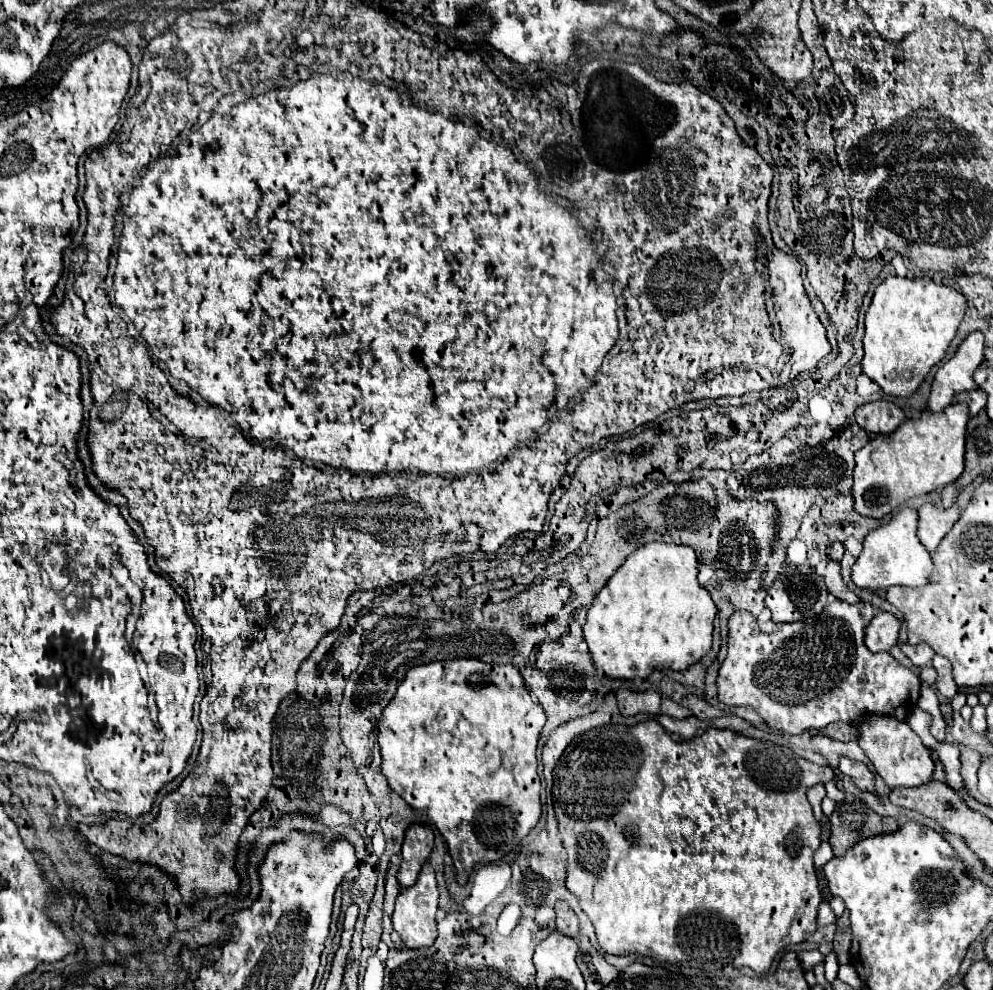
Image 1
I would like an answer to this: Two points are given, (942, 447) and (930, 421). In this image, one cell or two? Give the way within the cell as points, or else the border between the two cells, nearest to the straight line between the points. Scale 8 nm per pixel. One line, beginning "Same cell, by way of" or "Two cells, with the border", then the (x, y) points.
Same cell, by way of (942, 440)

